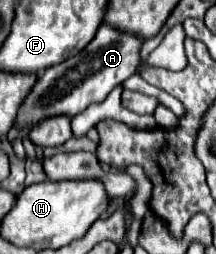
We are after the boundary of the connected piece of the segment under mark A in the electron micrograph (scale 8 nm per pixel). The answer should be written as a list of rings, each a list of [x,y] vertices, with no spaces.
[[[102,23],[96,37],[72,59],[66,59],[58,65],[48,67],[38,77],[32,93],[26,97],[26,101],[20,105],[16,123],[22,125],[34,125],[42,119],[54,117],[54,115],[68,115],[74,117],[82,113],[92,103],[102,103],[106,95],[126,81],[130,75],[136,73],[140,65],[140,49],[144,39],[140,39],[134,33],[112,29],[112,25]]]

